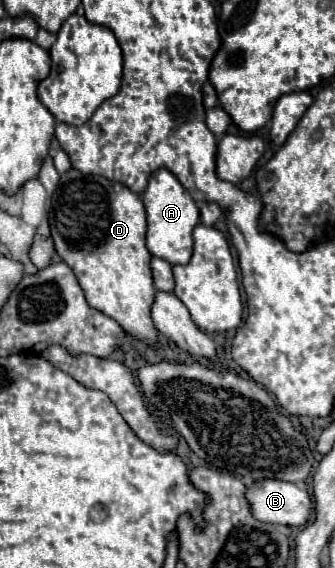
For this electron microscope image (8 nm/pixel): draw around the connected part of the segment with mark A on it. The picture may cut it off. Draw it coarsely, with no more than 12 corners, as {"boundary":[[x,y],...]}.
{"boundary":[[168,169],[152,173],[142,201],[146,247],[188,263],[198,207]]}

